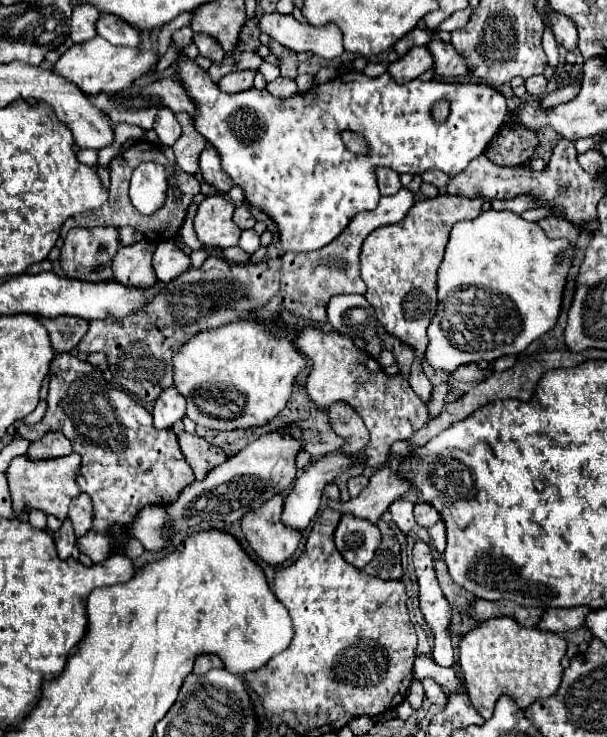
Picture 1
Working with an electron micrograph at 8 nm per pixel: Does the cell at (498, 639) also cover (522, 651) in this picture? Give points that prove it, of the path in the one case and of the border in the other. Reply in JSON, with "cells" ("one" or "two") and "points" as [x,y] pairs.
{"cells":"one","points":[[507,649]]}

